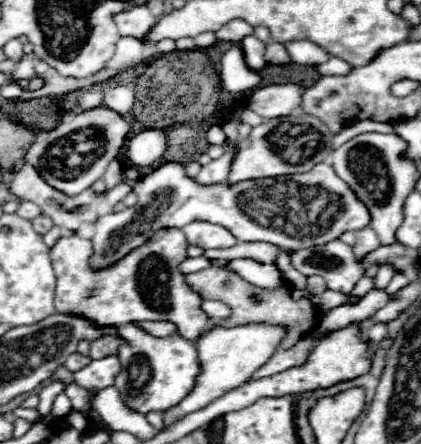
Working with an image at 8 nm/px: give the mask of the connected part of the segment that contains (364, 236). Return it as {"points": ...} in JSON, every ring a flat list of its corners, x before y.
{"points":[[364,227,364,229,360,229,360,231,356,233,354,253,356,253,356,257,362,257,362,255,366,255,368,251,376,249,378,245,380,245,380,241,378,241,376,233,374,233,370,227]]}

